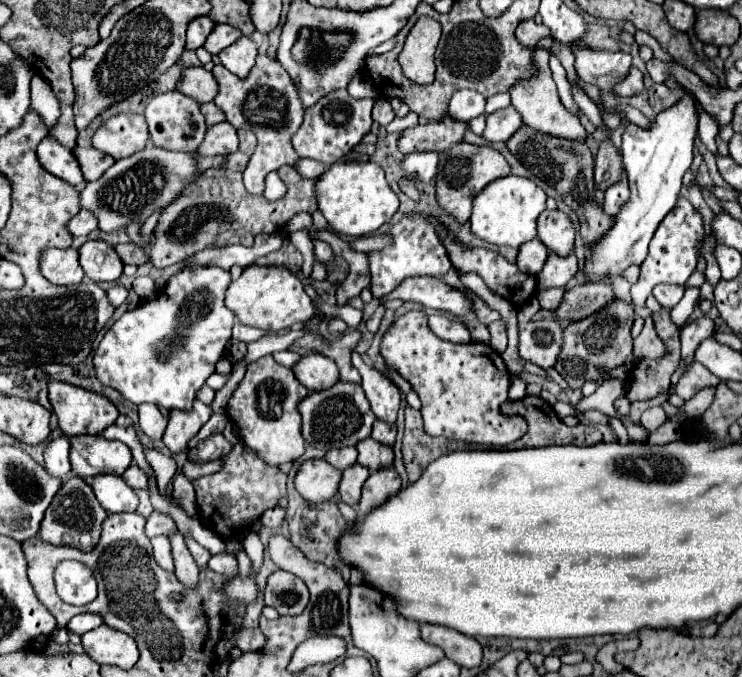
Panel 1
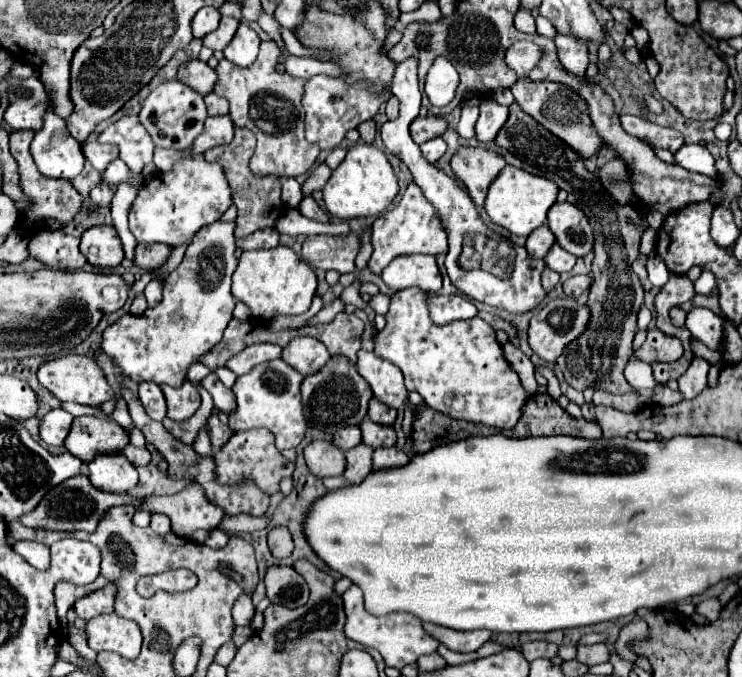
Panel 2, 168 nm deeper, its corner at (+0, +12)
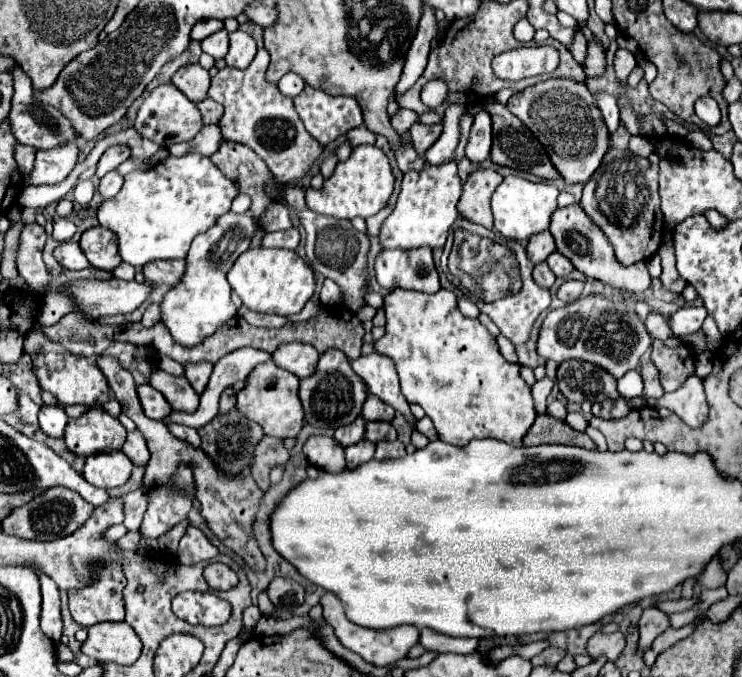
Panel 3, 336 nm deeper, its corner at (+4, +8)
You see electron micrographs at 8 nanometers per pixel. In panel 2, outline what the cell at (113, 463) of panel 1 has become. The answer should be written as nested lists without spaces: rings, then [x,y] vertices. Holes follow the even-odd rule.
[[[80,416],[74,418],[64,446],[70,454],[88,464],[98,454],[122,452],[128,442],[128,432],[110,416]]]

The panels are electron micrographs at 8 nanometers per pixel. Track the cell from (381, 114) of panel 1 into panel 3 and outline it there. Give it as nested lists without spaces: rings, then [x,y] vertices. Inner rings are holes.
[[[398,108],[394,116],[390,116],[390,124],[392,128],[400,134],[400,132],[408,132],[410,126],[418,122],[418,114],[412,112],[412,110],[406,110],[406,108]]]

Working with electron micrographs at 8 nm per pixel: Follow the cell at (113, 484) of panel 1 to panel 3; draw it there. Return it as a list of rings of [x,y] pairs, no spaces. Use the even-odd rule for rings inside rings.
[[[102,452],[86,458],[82,476],[98,488],[116,488],[122,486],[132,472],[132,462],[124,452]]]

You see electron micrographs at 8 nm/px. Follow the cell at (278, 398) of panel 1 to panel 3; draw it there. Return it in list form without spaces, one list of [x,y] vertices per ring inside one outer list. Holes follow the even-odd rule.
[[[264,362],[250,372],[246,386],[236,394],[236,410],[248,420],[260,424],[268,436],[280,440],[296,438],[304,426],[304,412],[298,398],[298,382],[300,380],[288,370],[276,366],[274,362]]]

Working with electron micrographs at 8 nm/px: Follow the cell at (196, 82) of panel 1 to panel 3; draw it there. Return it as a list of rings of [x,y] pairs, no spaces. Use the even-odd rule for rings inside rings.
[[[188,64],[172,76],[172,82],[192,102],[200,102],[206,98],[206,92],[210,88],[210,74],[200,64]]]

